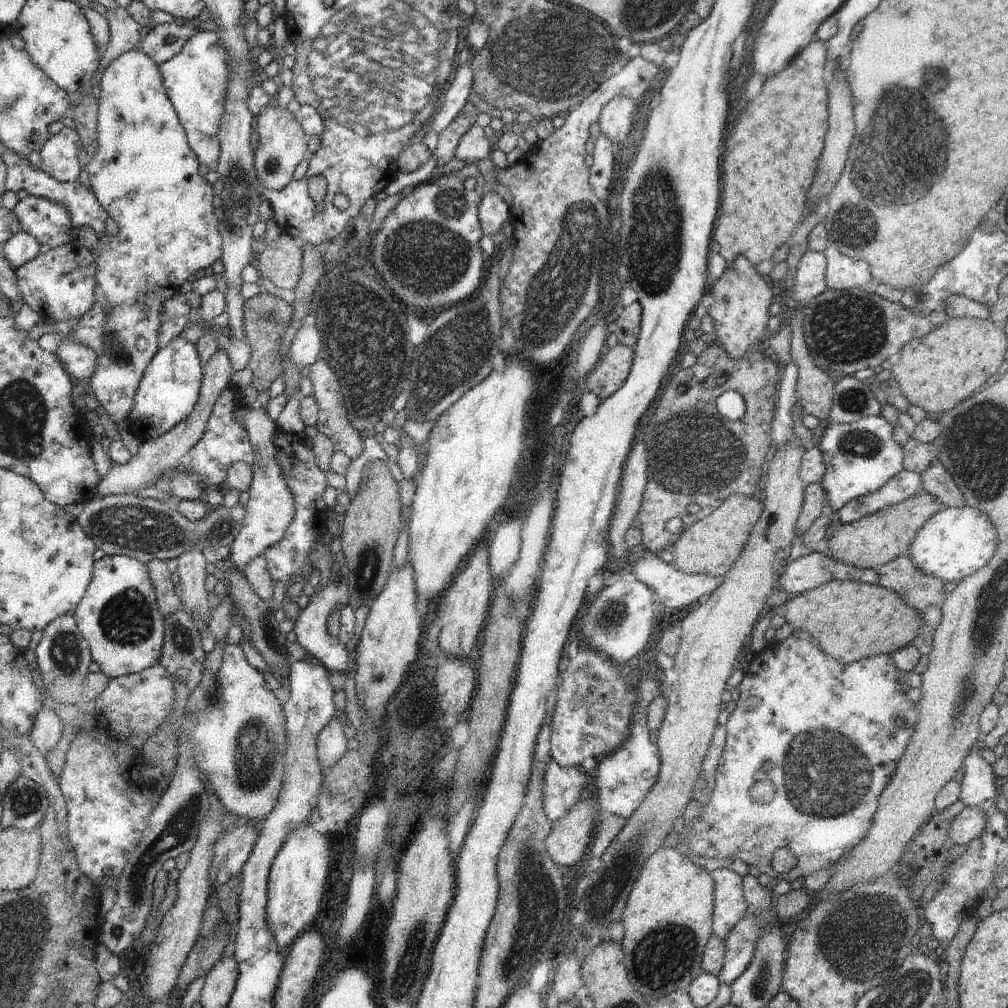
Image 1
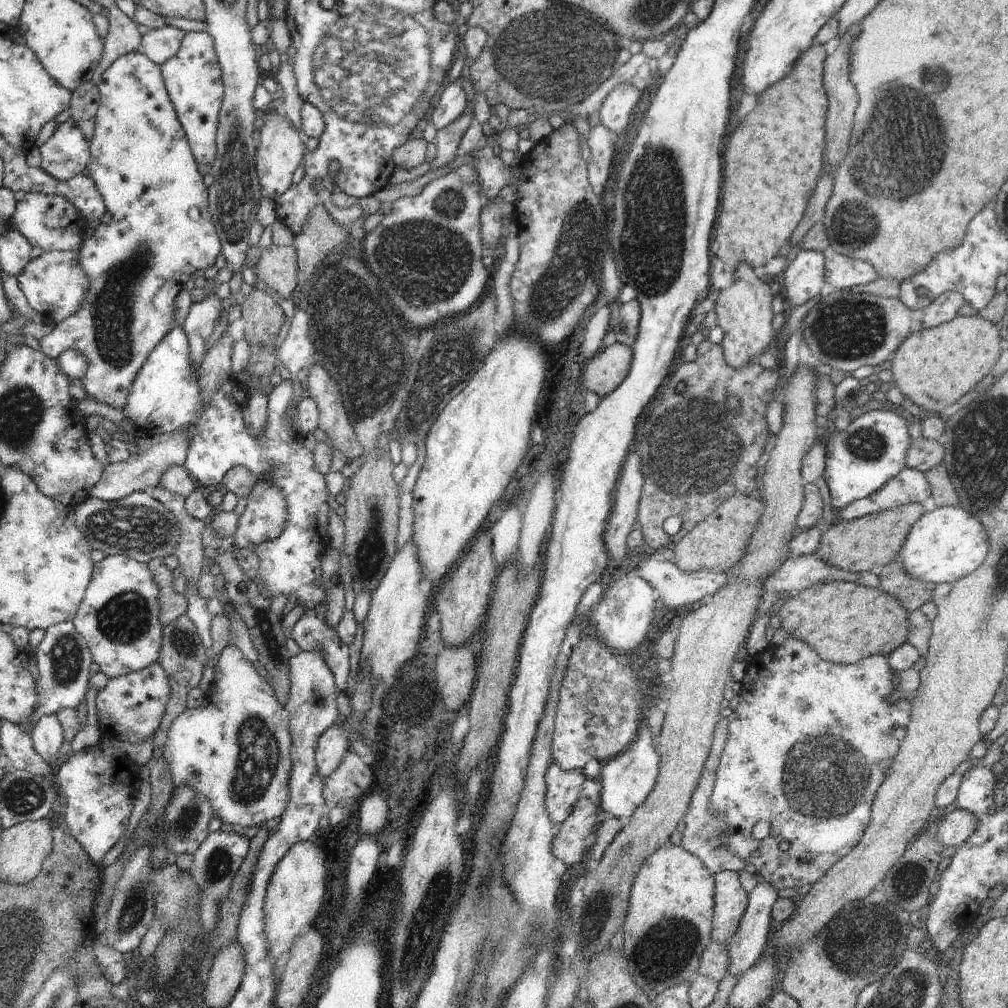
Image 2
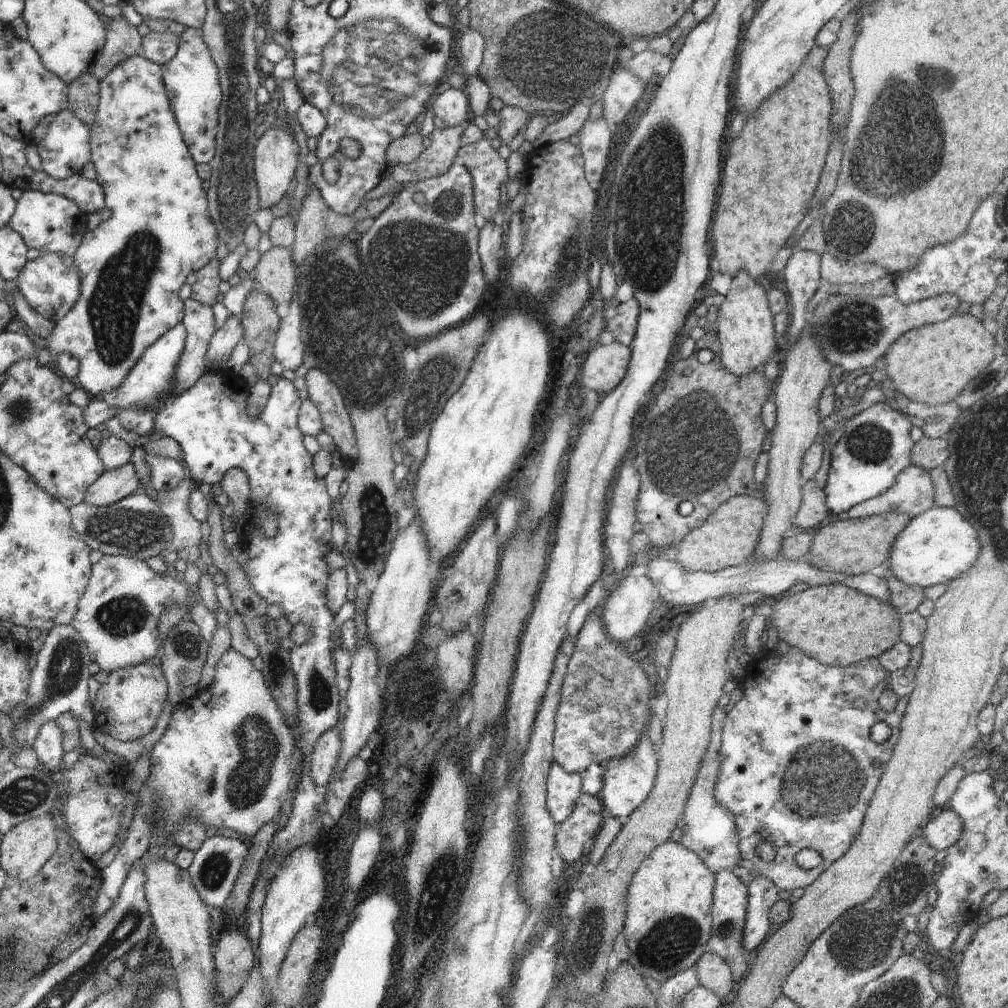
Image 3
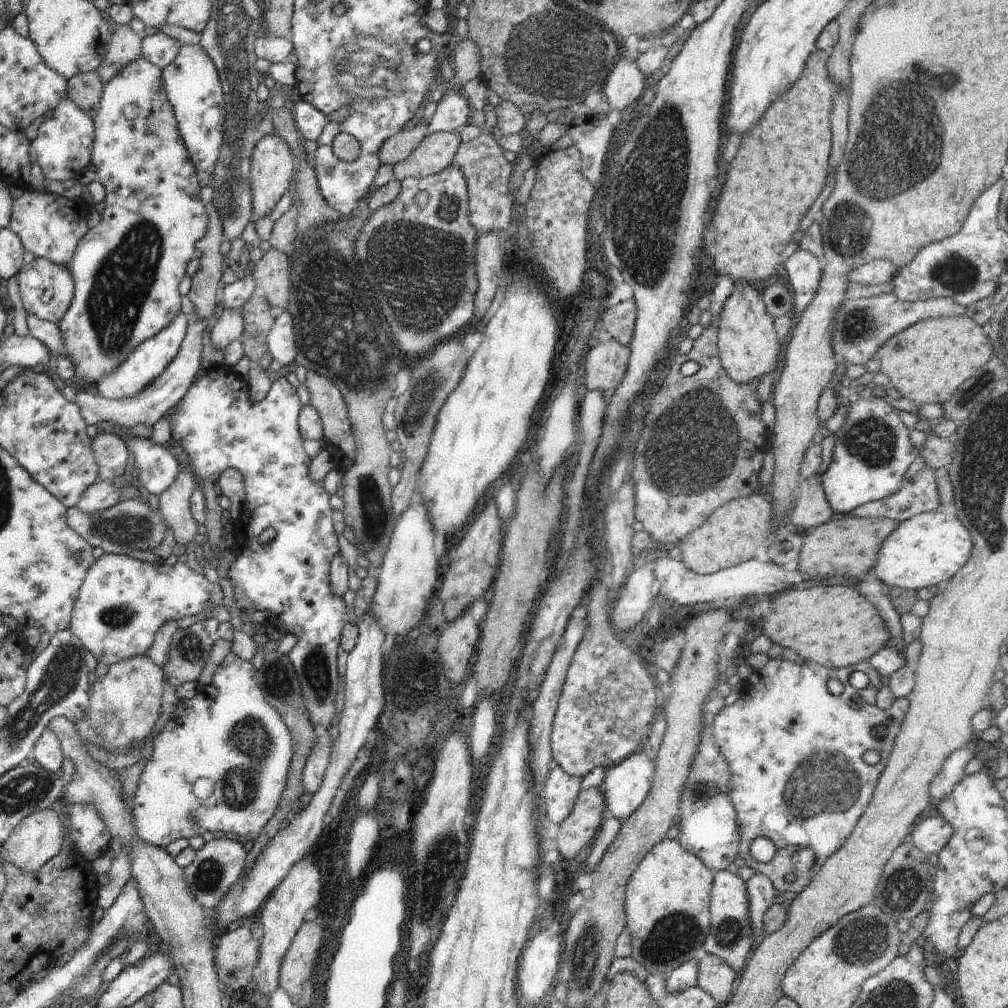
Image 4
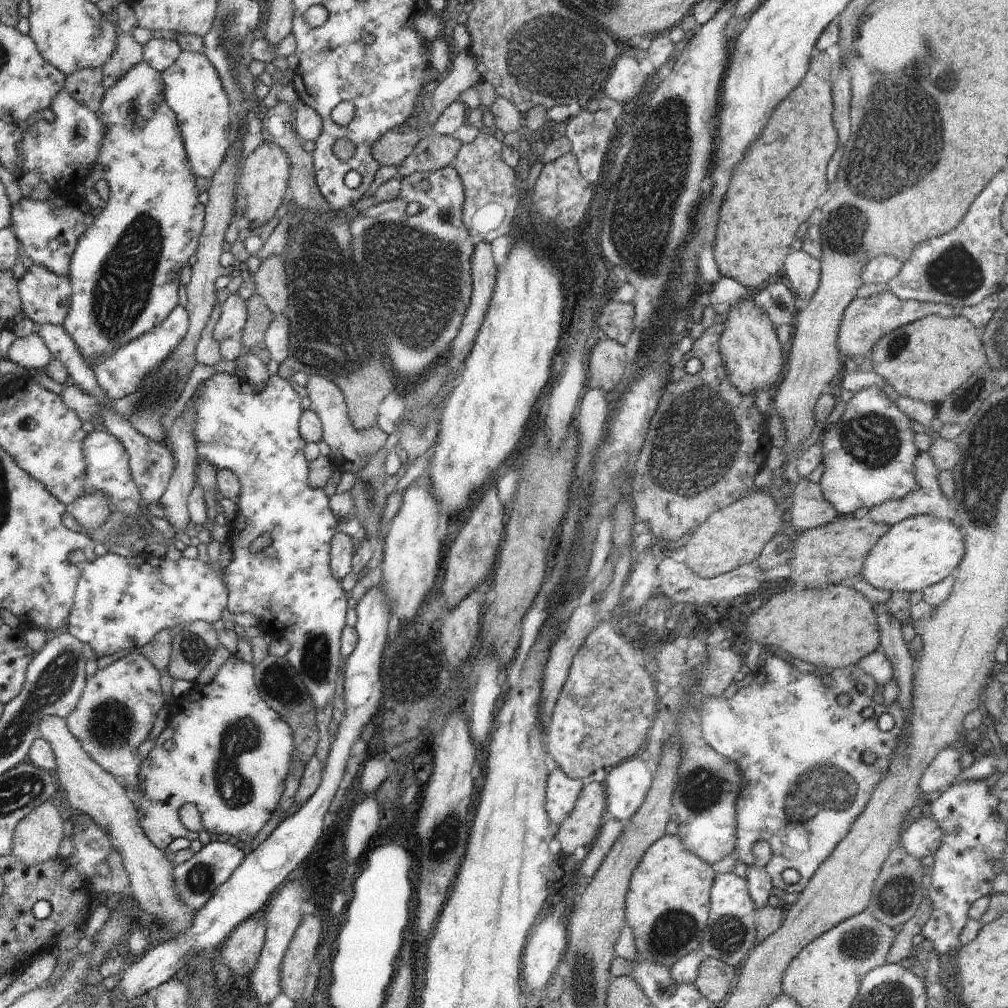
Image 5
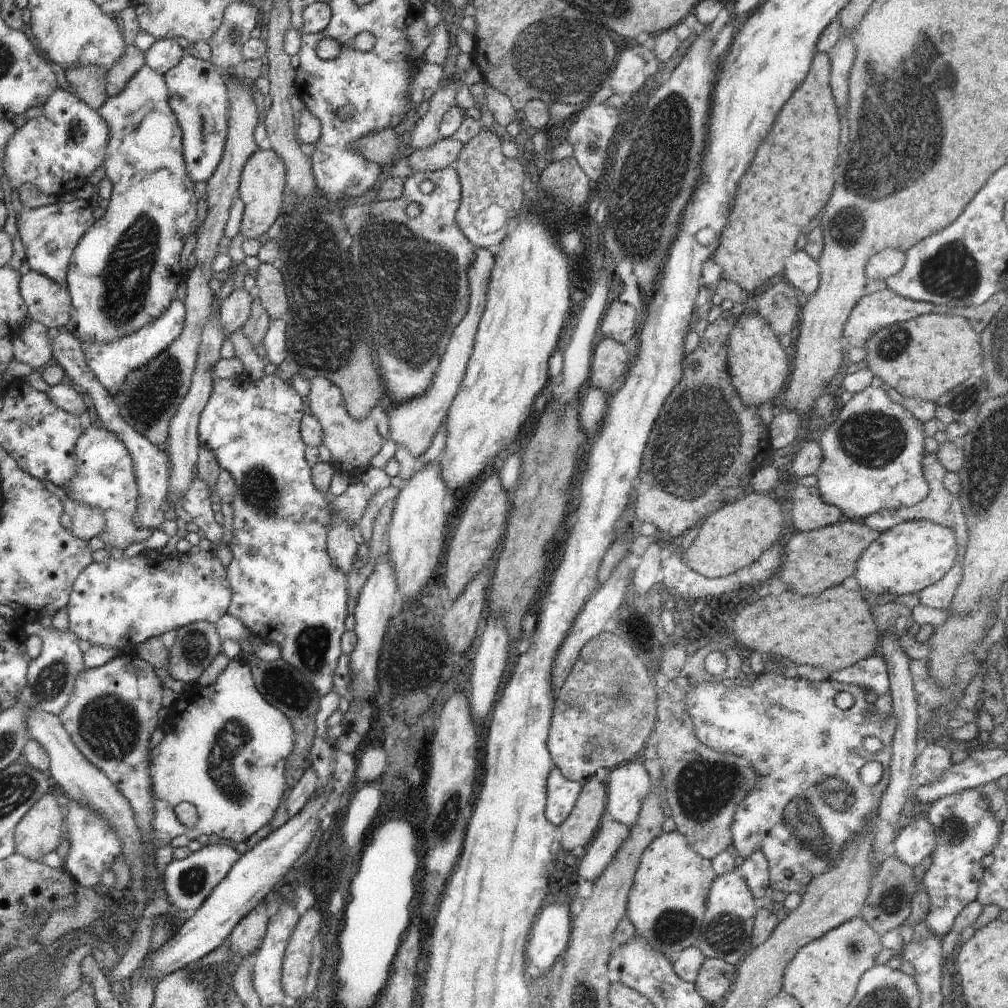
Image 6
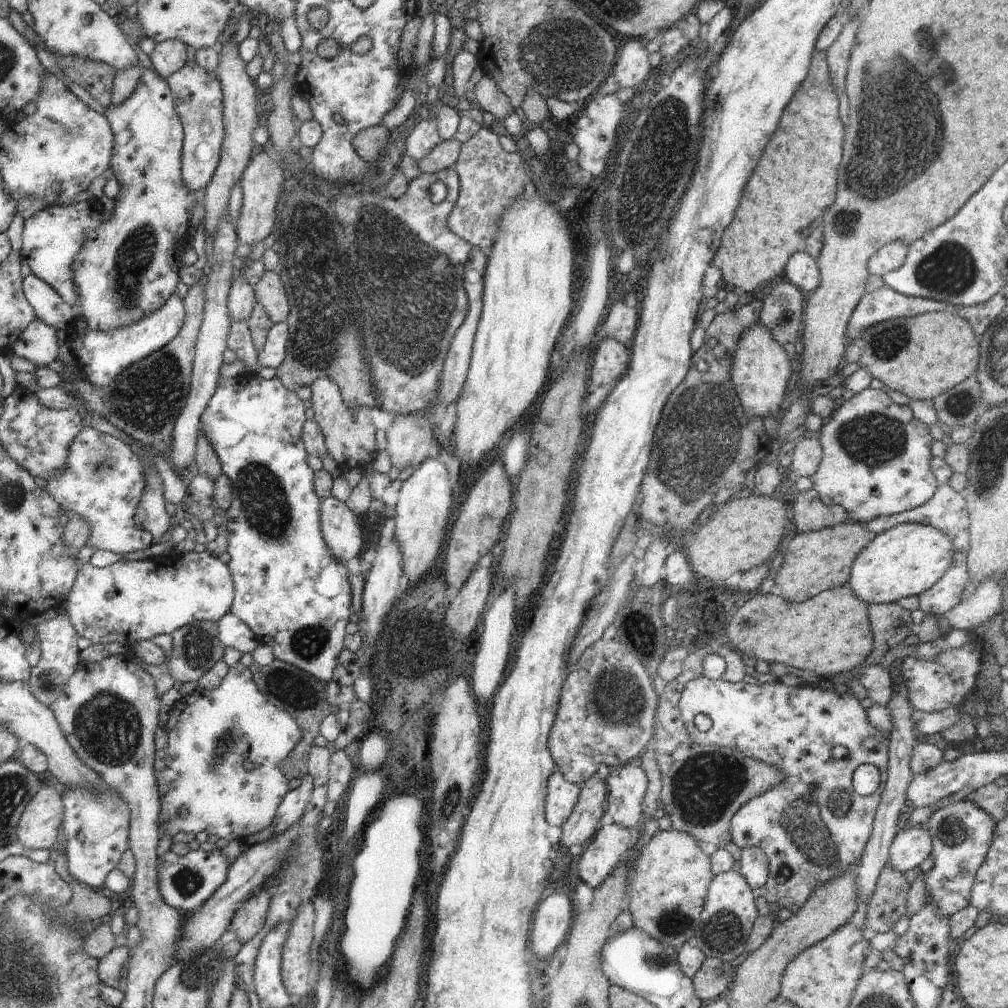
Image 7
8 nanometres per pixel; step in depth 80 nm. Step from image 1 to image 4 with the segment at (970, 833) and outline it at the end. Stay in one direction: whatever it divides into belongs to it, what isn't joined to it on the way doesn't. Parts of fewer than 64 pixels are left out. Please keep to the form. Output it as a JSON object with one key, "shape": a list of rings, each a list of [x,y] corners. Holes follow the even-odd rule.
{"shape":[[[939,815],[922,820],[911,832],[908,840],[930,856],[939,853],[948,844],[952,835],[951,826]]]}

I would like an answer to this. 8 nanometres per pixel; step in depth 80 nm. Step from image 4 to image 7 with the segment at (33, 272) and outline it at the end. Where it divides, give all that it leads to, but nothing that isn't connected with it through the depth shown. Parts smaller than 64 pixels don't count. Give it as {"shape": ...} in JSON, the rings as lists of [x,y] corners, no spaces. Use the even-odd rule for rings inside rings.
{"shape":[[[30,273],[23,278],[23,293],[25,299],[34,309],[35,315],[42,322],[57,330],[67,330],[76,319],[77,311],[63,301],[63,298],[50,284]]]}

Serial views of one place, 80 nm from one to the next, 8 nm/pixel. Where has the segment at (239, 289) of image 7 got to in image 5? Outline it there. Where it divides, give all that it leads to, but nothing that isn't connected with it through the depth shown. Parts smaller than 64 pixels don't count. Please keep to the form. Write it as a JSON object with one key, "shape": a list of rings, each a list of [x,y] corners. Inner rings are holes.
{"shape":[[[232,294],[221,305],[221,314],[213,330],[216,342],[241,336],[248,316],[245,302],[238,295]]]}

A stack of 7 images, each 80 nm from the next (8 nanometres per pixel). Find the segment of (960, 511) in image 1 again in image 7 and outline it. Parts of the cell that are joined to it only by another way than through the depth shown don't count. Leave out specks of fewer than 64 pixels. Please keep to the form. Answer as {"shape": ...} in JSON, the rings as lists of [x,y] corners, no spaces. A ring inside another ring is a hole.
{"shape":[[[900,523],[869,542],[854,559],[850,586],[853,593],[869,605],[896,603],[900,598],[919,596],[934,586],[948,570],[953,559],[951,538],[935,526]]]}

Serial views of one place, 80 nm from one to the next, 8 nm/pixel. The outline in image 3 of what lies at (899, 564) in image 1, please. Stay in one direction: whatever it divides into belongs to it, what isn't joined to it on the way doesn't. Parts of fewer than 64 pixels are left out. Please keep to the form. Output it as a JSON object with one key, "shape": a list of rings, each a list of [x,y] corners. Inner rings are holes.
{"shape":[[[887,564],[877,566],[875,574],[886,581],[889,592],[888,602],[897,610],[900,617],[916,611],[918,605],[927,599],[924,595],[924,588],[902,582]]]}

